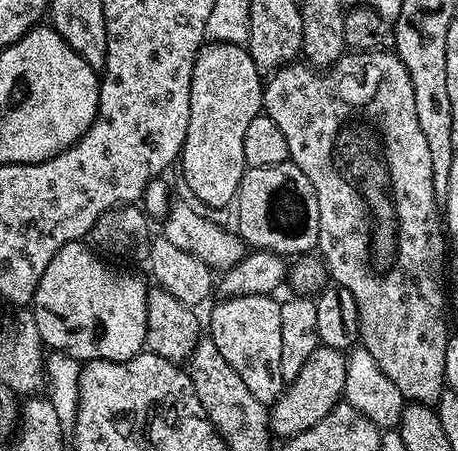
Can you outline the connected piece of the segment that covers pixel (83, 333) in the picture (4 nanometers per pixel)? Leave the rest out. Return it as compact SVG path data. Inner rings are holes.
M70 241L49 259L45 275L35 288L34 315L44 346L57 353L68 353L74 361L128 361L144 352L147 343L147 290L145 283L131 273L110 269L90 244Z

